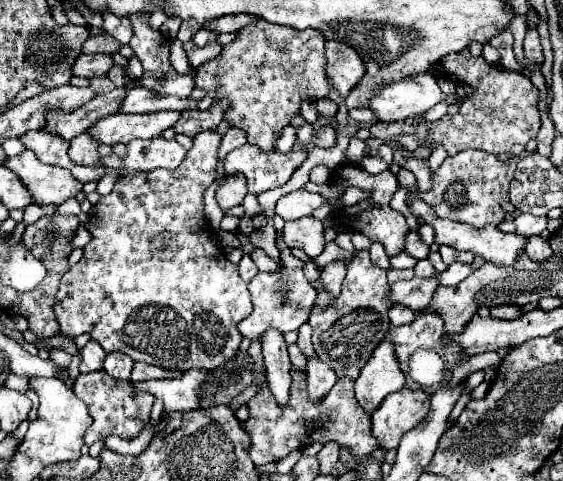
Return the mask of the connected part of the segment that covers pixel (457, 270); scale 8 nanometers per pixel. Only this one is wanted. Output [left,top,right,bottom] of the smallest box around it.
[441,262,473,286]

